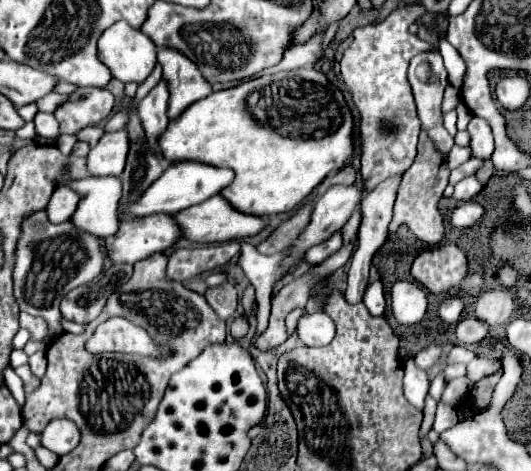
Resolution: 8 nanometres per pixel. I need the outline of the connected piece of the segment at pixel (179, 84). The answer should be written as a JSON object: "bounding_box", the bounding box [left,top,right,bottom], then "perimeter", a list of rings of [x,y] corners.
{"bounding_box":[157,48,211,120],"perimeter":[[[161,48],[157,56],[163,68],[163,80],[169,88],[169,120],[175,120],[189,108],[193,102],[211,94],[209,82],[197,72],[197,66],[181,52],[169,52],[169,48]]]}

